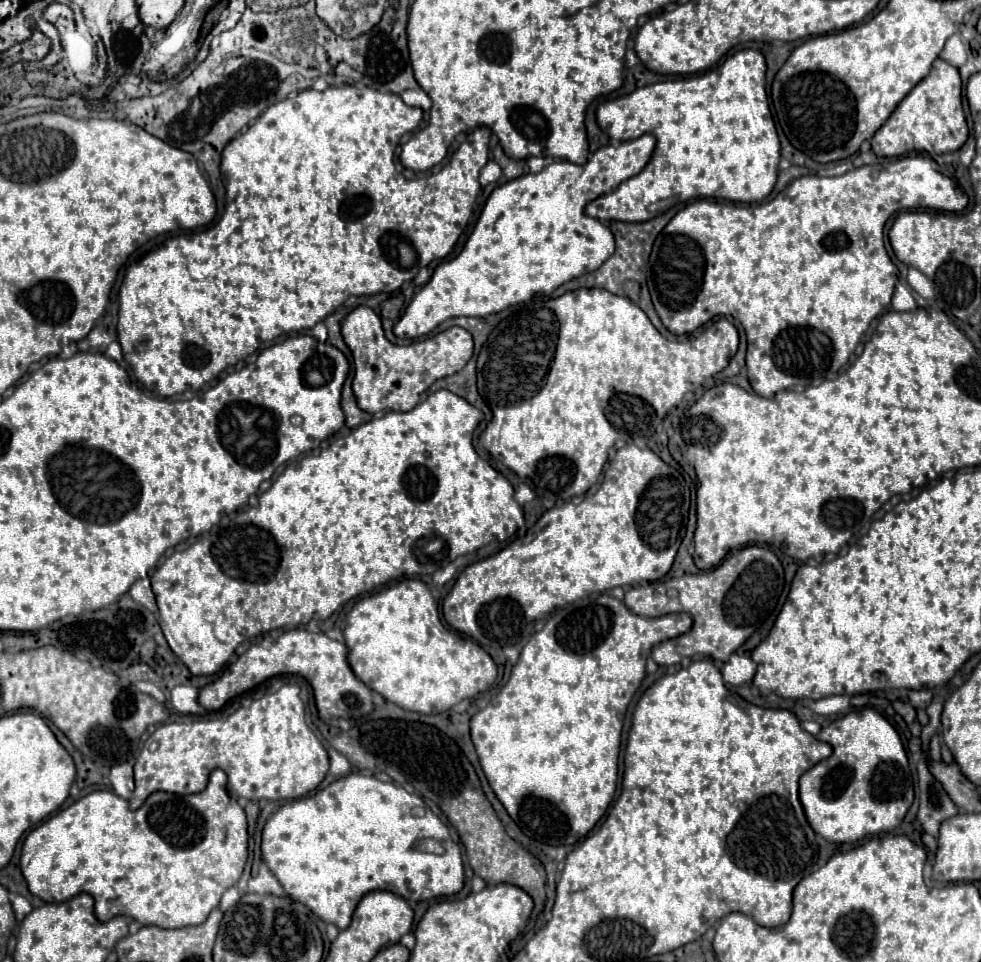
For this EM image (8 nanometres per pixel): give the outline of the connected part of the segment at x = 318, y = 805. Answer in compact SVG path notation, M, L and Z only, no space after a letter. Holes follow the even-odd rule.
M355 770L350 775L330 783L326 789L290 801L264 825L262 831L262 859L276 875L282 889L294 899L312 909L326 923L334 923L338 929L350 925L352 913L358 901L368 891L390 891L410 901L428 901L436 897L456 895L464 887L464 865L458 843L450 839L448 827L428 809L424 817L414 817L412 807L422 805L418 795L410 795L404 787L394 782L380 781L372 775ZM420 839L436 839L446 849L444 855L432 855L416 851L414 845Z

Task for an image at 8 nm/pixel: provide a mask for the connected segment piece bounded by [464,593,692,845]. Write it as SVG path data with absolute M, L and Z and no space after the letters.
M592 593L586 599L580 599L580 601L574 601L570 605L556 609L554 615L546 621L546 625L534 625L536 631L528 639L526 645L520 645L519 659L514 665L512 663L512 675L510 675L508 683L502 687L502 691L491 693L492 691L489 690L480 693L476 699L464 699L466 709L468 709L468 700L470 703L474 702L478 707L478 713L470 721L470 729L472 729L472 743L476 747L478 757L480 757L480 765L486 773L486 779L488 779L492 791L496 793L496 797L500 799L500 803L506 807L508 815L516 821L516 825L522 829L524 835L528 835L536 841L544 841L544 843L546 843L546 837L552 837L564 845L574 845L580 839L584 839L590 833L590 829L600 821L600 817L606 813L606 809L616 793L622 721L624 721L624 713L626 713L634 693L638 691L638 687L646 675L646 659L648 659L654 645L668 641L668 639L674 639L674 637L690 631L690 627L692 627L692 617L688 613L670 613L670 615L662 615L662 617L654 617L654 619L640 617L640 615L632 613L622 601L610 597L608 593Z

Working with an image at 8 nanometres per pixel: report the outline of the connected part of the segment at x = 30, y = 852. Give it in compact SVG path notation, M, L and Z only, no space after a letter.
M214 769L210 773L210 783L204 791L200 793L194 793L194 795L174 795L174 793L164 793L164 791L156 791L152 793L146 803L138 809L138 811L130 811L128 809L128 801L118 797L116 793L112 791L94 791L86 797L82 797L80 801L76 801L74 805L70 805L68 809L56 813L54 817L46 819L42 825L38 825L36 829L32 829L28 833L28 837L24 839L24 845L22 845L22 857L20 857L20 869L22 869L22 875L28 883L28 889L32 895L38 895L40 899L44 899L46 903L64 903L72 897L76 897L78 893L90 893L96 901L96 917L100 921L108 921L116 915L124 915L124 917L130 917L130 919L136 919L140 925L156 925L156 927L162 927L162 929L172 929L172 927L188 927L188 925L200 925L206 921L208 913L218 907L220 899L222 899L222 893L236 885L242 871L244 871L244 865L246 865L246 859L248 859L248 831L246 831L246 813L244 809L238 805L238 801L228 793L228 789L224 787L226 785L226 773L222 769Z

